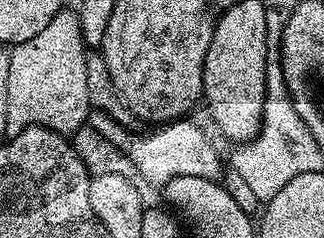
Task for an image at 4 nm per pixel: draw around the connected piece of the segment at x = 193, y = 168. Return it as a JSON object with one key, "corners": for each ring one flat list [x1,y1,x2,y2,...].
{"corners":[[92,111,88,114,86,125,98,131,103,138,108,139,110,143,114,143,116,147,130,157,137,174,144,176,146,180,153,181,157,187,163,187,168,181,176,176,202,176,207,178,219,178,220,175,220,157,216,154,216,149,212,146,212,141,195,125,194,122,188,121,192,119,176,119,171,123,161,127,156,127,153,133,131,133,124,125,116,122,117,118,113,114,103,111]]}

